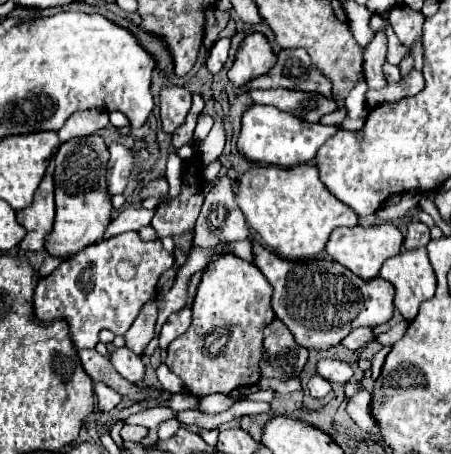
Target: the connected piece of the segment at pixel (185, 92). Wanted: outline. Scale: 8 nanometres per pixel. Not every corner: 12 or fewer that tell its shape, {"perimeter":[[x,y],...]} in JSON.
{"perimeter":[[166,84],[160,90],[160,118],[168,134],[184,124],[192,94]]}

